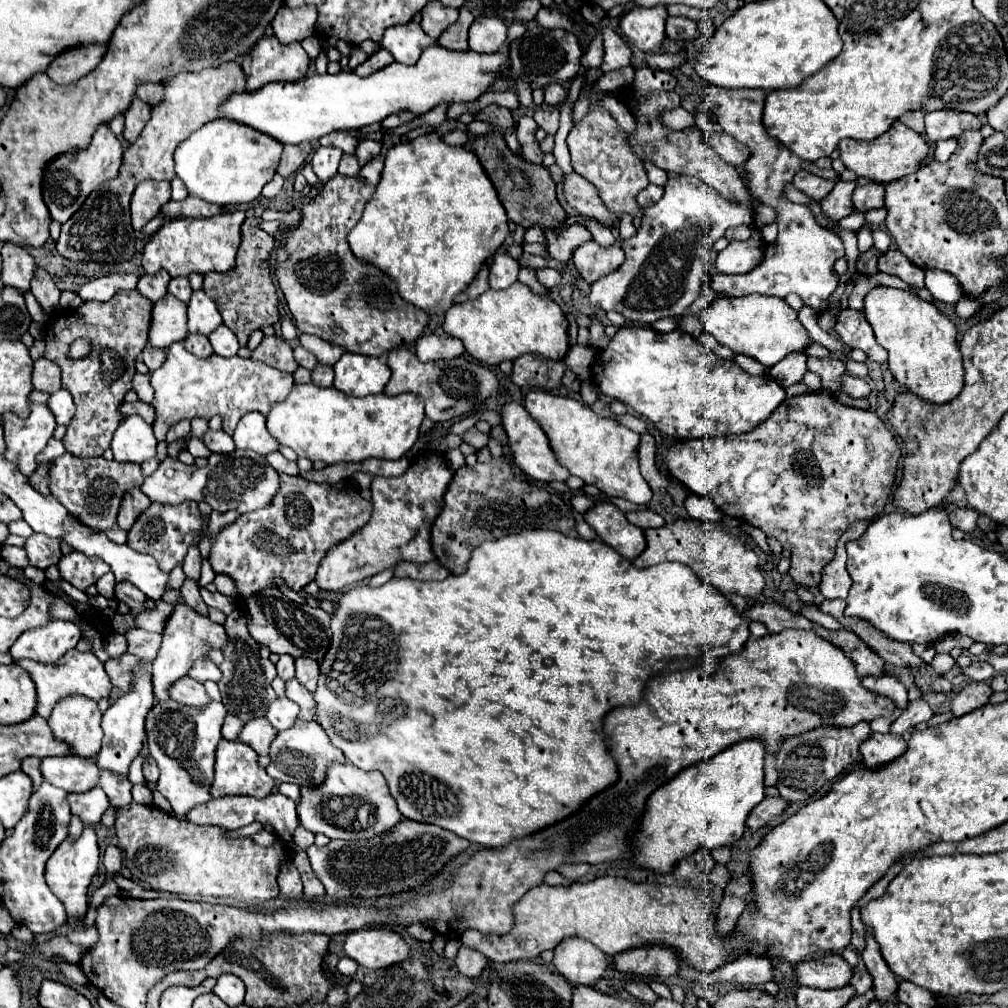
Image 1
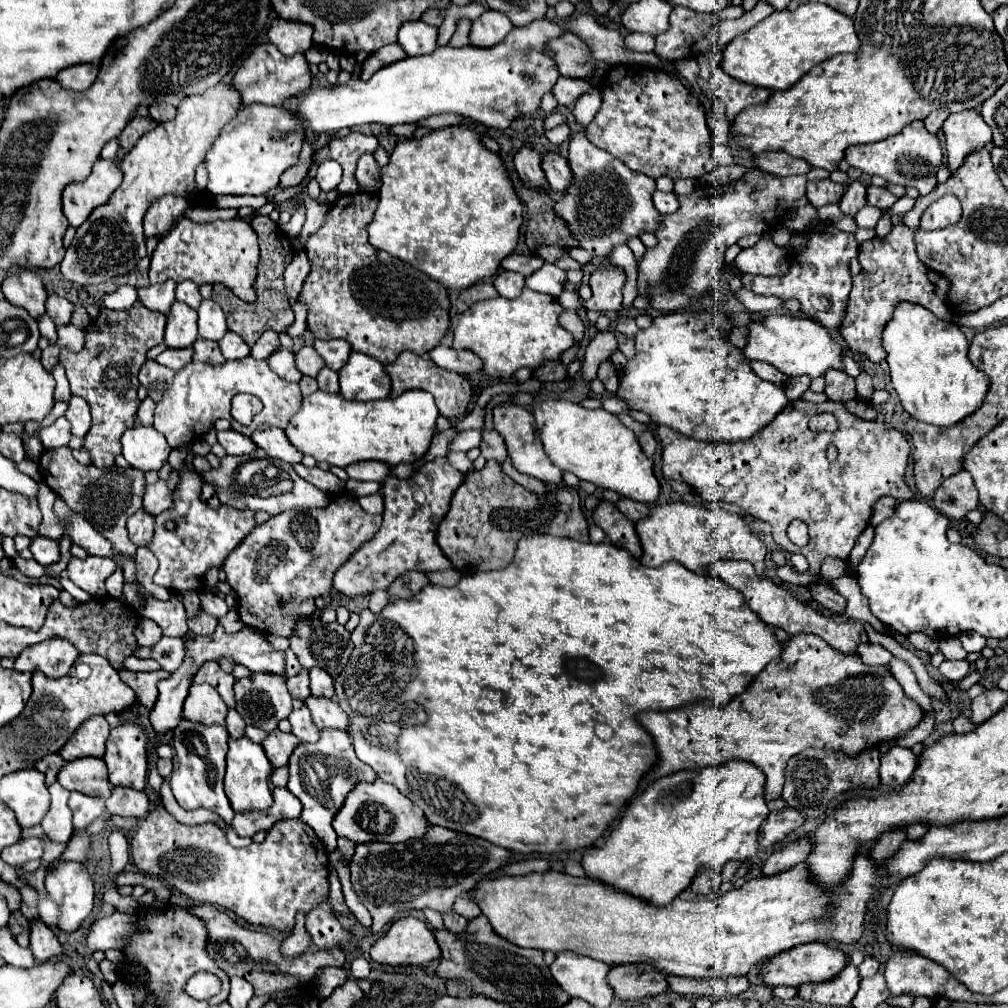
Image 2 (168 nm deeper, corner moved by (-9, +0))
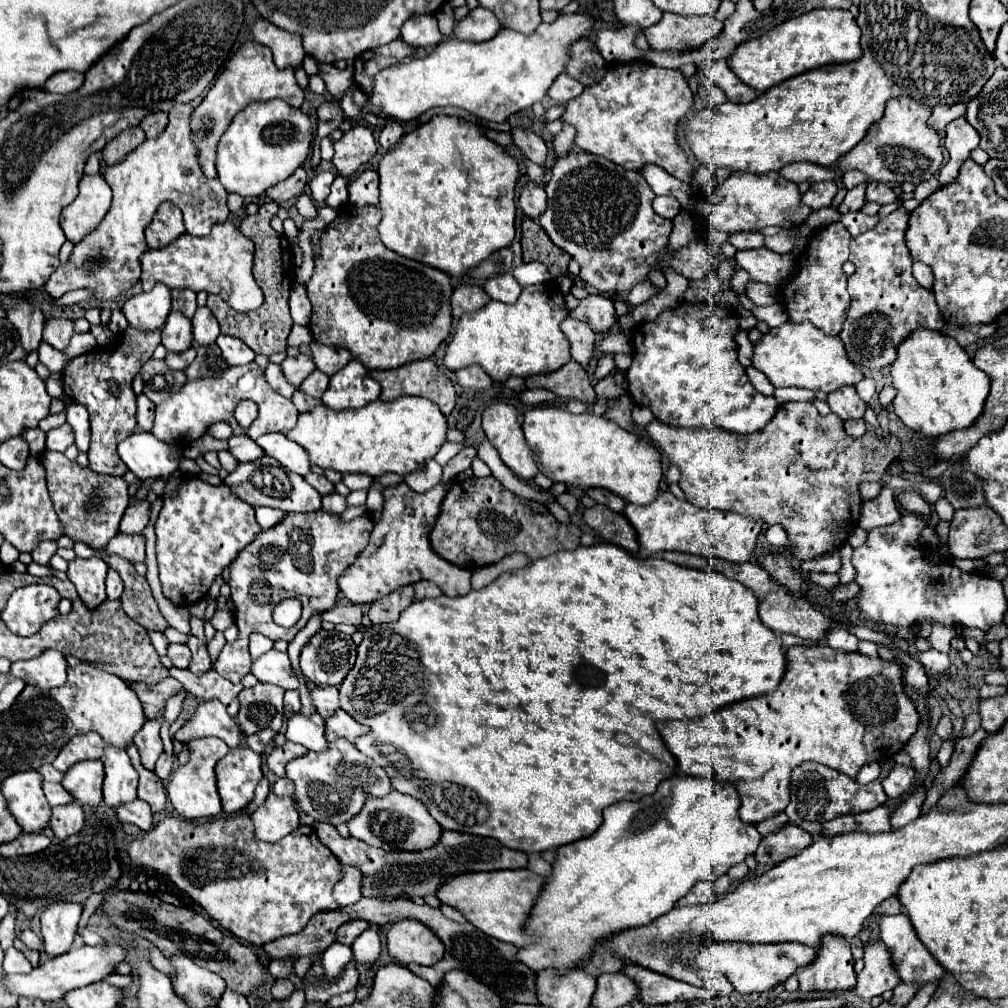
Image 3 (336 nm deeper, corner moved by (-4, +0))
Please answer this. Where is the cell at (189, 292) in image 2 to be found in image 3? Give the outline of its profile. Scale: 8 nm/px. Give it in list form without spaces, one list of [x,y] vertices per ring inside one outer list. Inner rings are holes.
[[[173,290],[173,310],[185,314],[187,318],[193,318],[195,310],[197,310],[197,302],[195,302],[195,292],[191,290]]]

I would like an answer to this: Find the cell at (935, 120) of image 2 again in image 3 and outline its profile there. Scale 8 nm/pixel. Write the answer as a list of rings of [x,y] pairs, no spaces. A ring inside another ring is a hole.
[[[965,104],[939,106],[939,108],[933,110],[933,114],[931,114],[931,118],[929,118],[929,124],[931,124],[931,128],[935,128],[937,132],[943,132],[949,122],[957,120],[959,116],[965,116],[965,110],[967,110]]]

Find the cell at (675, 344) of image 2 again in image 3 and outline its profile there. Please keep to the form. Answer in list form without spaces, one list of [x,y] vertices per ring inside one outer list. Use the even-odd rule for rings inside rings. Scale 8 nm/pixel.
[[[713,302],[683,304],[677,310],[665,310],[651,322],[641,322],[633,328],[633,364],[627,370],[629,392],[633,400],[641,406],[647,406],[653,416],[671,426],[695,428],[717,424],[735,434],[753,434],[761,432],[777,412],[777,400],[773,396],[763,396],[757,392],[741,362],[737,360],[735,334],[739,330],[737,316],[733,310],[721,308]]]

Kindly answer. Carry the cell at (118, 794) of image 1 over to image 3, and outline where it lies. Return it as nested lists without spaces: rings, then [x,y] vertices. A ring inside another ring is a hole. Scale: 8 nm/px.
[[[135,800],[131,804],[123,804],[123,808],[117,808],[117,816],[121,822],[135,824],[145,832],[153,828],[153,812],[151,812],[149,804],[141,802],[141,800]]]

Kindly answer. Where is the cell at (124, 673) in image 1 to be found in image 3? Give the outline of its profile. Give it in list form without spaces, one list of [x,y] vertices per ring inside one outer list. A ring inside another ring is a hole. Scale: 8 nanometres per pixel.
[[[169,676],[167,680],[161,680],[159,684],[155,684],[155,688],[147,688],[147,684],[131,684],[131,688],[135,690],[135,694],[143,704],[145,718],[157,720],[157,716],[165,710],[167,700],[179,690],[183,690],[183,684],[179,684],[179,680]]]

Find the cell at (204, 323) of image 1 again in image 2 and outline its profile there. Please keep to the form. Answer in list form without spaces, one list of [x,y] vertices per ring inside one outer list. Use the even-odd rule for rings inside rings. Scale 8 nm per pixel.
[[[210,298],[202,300],[198,308],[198,332],[206,340],[220,340],[228,332],[222,308]]]

